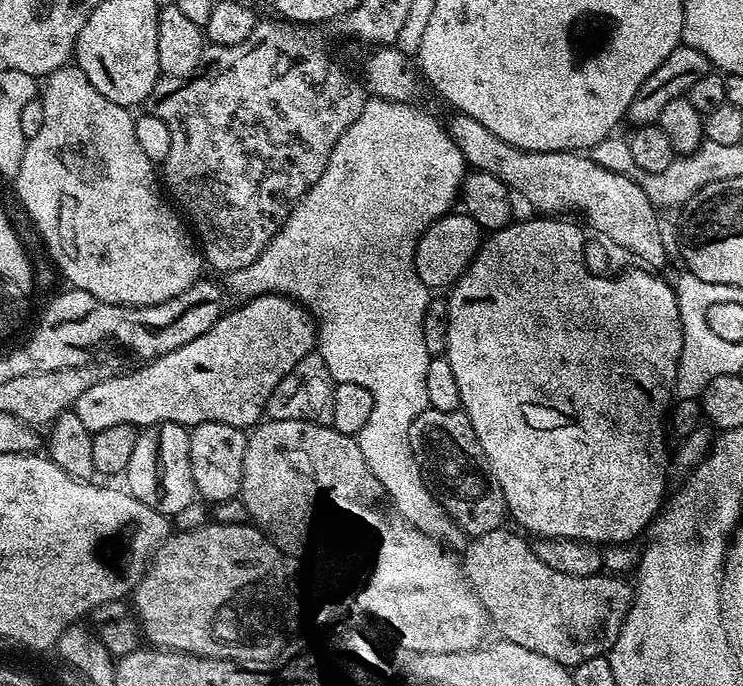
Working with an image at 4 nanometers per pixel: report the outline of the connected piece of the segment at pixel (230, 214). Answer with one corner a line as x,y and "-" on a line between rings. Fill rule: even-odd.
280,18
271,19
261,19
254,26
250,38
234,46
208,44
199,71
187,78
161,75
146,101
147,115
162,118
162,122
170,126
170,154
162,165
163,187
169,193
172,191
174,195
180,196
179,211
186,217
207,267
209,264
210,267
217,268
221,274
237,272
242,270
242,266
250,266
250,262
254,262
254,258
258,258
264,247
280,233
281,226
286,222
297,200
312,188
314,182
322,176
322,170
326,170
338,138
342,138
342,134
356,121
358,114
362,114
366,99
365,85
357,77
356,81
346,69
339,68
332,61
332,56
324,49
323,42
312,33
315,31
299,24
285,22

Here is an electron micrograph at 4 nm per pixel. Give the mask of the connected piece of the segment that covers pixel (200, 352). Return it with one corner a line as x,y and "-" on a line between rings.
269,294
245,299
241,308
225,311
206,334
178,346
165,356
141,363
137,372
124,372
121,376
105,375
94,386
82,390
74,406
79,421
90,433
106,430
106,426
133,424
136,429
151,428
154,424
174,422
191,426
202,422
226,422
245,430
261,423
265,415
264,407
274,394
274,386
302,362
302,358
313,355
317,347
316,321
312,319
307,308
289,300
287,296

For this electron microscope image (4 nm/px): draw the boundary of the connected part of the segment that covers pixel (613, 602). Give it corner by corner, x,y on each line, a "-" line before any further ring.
502,527
490,530
490,534
473,536
462,552
464,579
488,612
491,627
495,631
497,628
499,635
510,643
526,646
526,650
534,650
534,654
542,654
569,670
586,662
586,658
605,655
618,638
620,627
632,606
632,588
629,581
627,584
624,578
616,574
562,574
562,570
546,566
546,562
542,562
542,558
534,554
532,544
519,531
508,531
507,527

